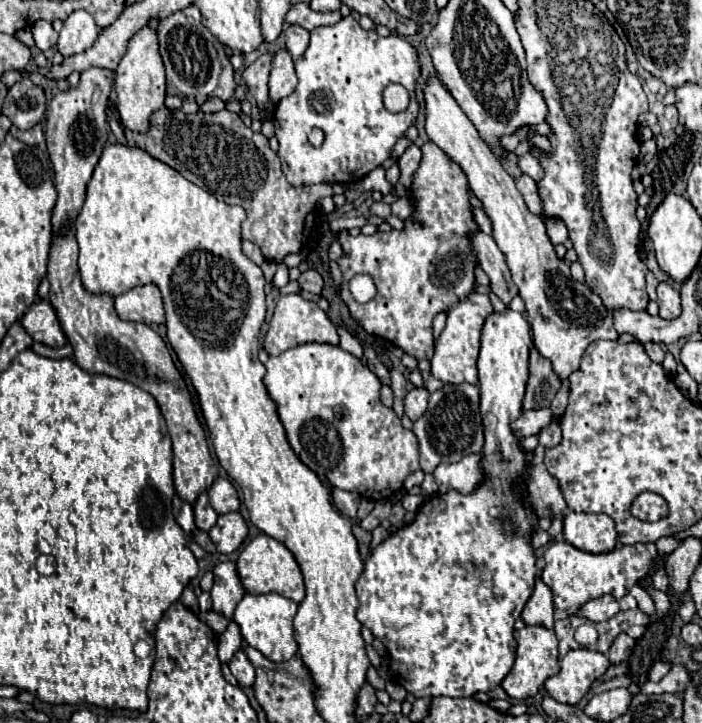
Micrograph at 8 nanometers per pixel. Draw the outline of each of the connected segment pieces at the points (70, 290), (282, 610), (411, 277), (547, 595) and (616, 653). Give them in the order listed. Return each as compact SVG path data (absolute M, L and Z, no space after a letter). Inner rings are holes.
M67 225L63 235L55 235L53 237L53 245L49 251L49 263L47 263L47 277L51 283L49 289L49 301L57 311L59 323L63 333L67 335L69 343L73 345L75 351L75 361L81 369L85 369L91 375L109 375L115 379L123 379L123 381L131 381L133 385L137 385L139 389L147 391L153 395L153 399L157 401L161 415L167 423L167 431L169 437L173 441L173 483L175 483L175 491L179 497L183 497L183 501L187 503L195 503L195 497L199 497L201 491L209 489L211 483L217 477L217 467L213 465L213 457L209 453L209 445L207 445L207 437L205 431L197 419L195 407L193 407L193 399L187 391L187 385L183 389L183 375L179 373L179 369L173 363L171 351L167 347L167 343L159 337L159 333L155 333L149 325L145 323L131 323L131 321L123 321L119 319L119 315L115 313L113 307L113 297L111 295L93 295L89 291L85 291L85 287L81 285L81 277L79 277L79 269L77 269L77 241L75 241L75 233L73 227Z
M265 593L265 595L245 595L235 609L233 621L241 627L243 639L259 649L269 661L283 663L297 655L297 641L293 633L293 617L297 613L297 603L279 595L279 593Z
M427 141L421 151L423 159L409 187L415 211L409 219L405 219L405 229L393 229L389 233L375 233L369 237L351 237L347 231L341 231L339 241L343 255L337 263L343 273L339 297L349 307L351 317L367 333L395 343L407 355L415 359L431 359L433 317L455 307L477 285L477 253L471 245L471 235L477 233L479 227L471 213L467 175L433 141ZM357 273L367 273L377 287L377 295L363 305L349 293L349 281Z
M537 579L535 589L521 611L521 619L525 621L525 625L541 625L541 627L553 629L553 599L551 597L553 597L551 589L541 579Z
M619 633L619 635L615 637L611 649L609 649L609 659L611 659L611 663L621 663L621 661L625 661L625 659L631 655L633 645L635 645L635 639L631 639L627 633Z

